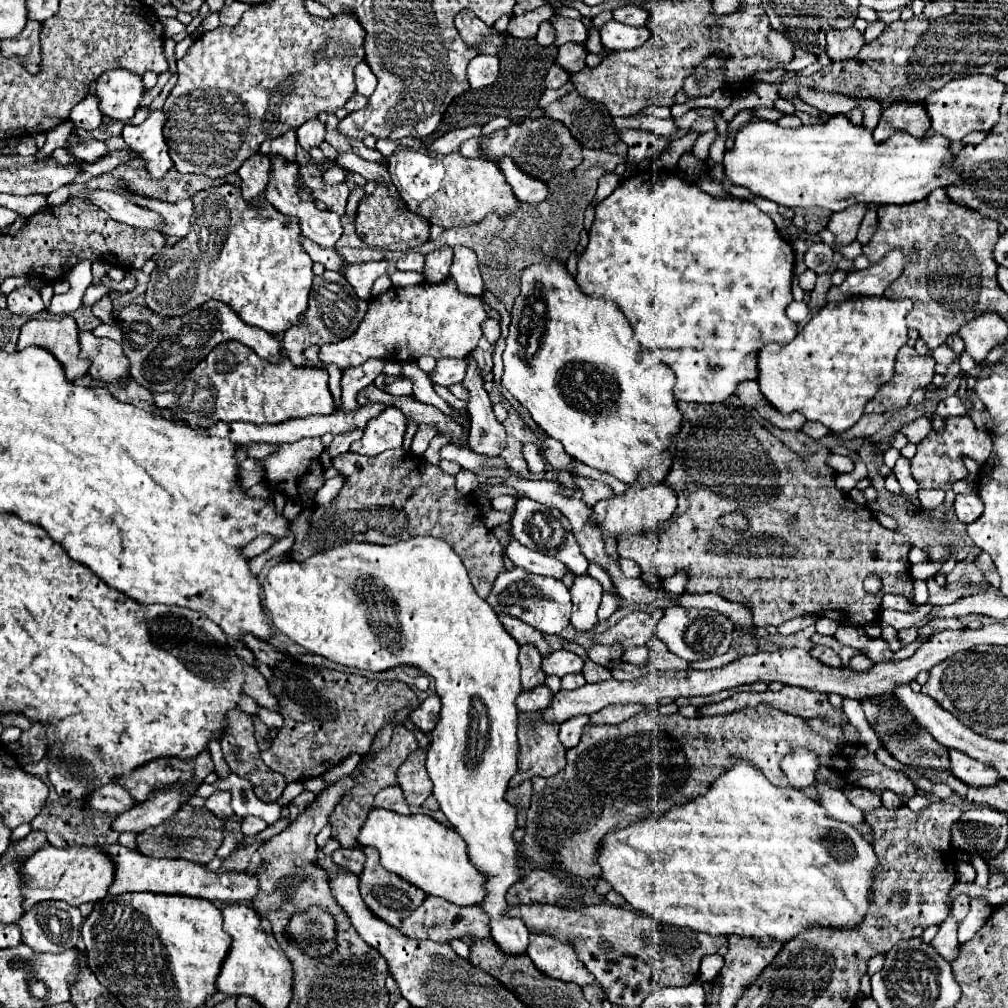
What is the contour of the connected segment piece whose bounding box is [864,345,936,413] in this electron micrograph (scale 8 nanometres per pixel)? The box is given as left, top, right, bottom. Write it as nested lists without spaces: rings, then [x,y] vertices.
[[[904,345],[898,351],[894,375],[888,383],[880,385],[876,397],[868,401],[864,413],[886,413],[904,409],[916,389],[926,389],[932,383],[936,361],[932,355],[918,355],[914,347]]]

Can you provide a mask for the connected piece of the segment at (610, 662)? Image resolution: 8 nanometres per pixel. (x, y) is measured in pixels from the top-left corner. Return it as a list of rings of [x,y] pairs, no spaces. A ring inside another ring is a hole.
[[[594,645],[588,651],[588,659],[594,661],[596,665],[606,667],[606,669],[612,669],[614,665],[618,665],[620,657],[622,657],[620,645]]]

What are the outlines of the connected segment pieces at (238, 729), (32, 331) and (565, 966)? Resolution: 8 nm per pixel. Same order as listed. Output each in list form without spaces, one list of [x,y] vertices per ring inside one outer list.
[[[236,707],[236,709],[228,711],[228,725],[224,727],[224,737],[220,737],[220,745],[222,745],[224,759],[230,765],[230,771],[240,775],[240,777],[250,779],[256,795],[264,803],[274,803],[274,801],[278,801],[278,797],[282,797],[282,791],[286,787],[286,779],[280,773],[272,771],[268,765],[264,765],[264,761],[260,759],[260,749],[258,749],[256,739],[254,739],[254,725],[242,709]]]
[[[66,315],[62,319],[30,319],[20,329],[20,339],[16,349],[30,345],[44,347],[64,365],[66,377],[76,381],[88,371],[88,361],[80,359],[80,341],[78,327],[74,317]]]
[[[530,935],[528,945],[528,957],[536,963],[540,971],[554,979],[572,981],[580,987],[594,981],[594,977],[584,969],[584,963],[576,957],[572,943],[554,941],[554,937],[548,935]]]

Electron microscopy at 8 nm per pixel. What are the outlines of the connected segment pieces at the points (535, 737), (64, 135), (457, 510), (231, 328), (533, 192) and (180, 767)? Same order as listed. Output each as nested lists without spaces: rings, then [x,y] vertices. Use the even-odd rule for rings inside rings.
[[[536,712],[523,714],[518,719],[518,739],[520,739],[520,755],[518,755],[518,773],[510,779],[510,787],[520,785],[526,779],[536,775],[550,777],[560,773],[566,766],[566,749],[560,745],[558,738],[559,724],[542,721]]]
[[[62,125],[62,127],[54,127],[54,129],[50,129],[48,133],[46,133],[46,143],[44,143],[44,147],[38,151],[38,159],[42,159],[42,157],[48,157],[56,147],[66,147],[64,143],[66,143],[66,139],[70,137],[70,125]]]
[[[402,447],[384,451],[378,457],[344,453],[332,461],[346,477],[346,485],[328,509],[318,507],[312,515],[310,509],[304,509],[290,523],[290,529],[296,533],[296,543],[290,555],[294,561],[304,561],[320,551],[348,541],[392,545],[416,535],[432,535],[452,545],[464,561],[478,595],[482,599],[488,597],[492,581],[506,571],[504,547],[494,533],[484,527],[478,501],[472,495],[458,497],[452,475],[446,475],[440,467],[436,473],[436,467],[430,467],[424,457],[416,457]]]
[[[206,301],[200,309],[192,309],[184,317],[160,317],[146,305],[128,305],[118,317],[122,319],[122,347],[130,361],[130,377],[156,393],[172,391],[176,383],[222,341],[240,341],[254,349],[258,357],[272,363],[280,359],[280,343],[276,337],[240,321],[240,315],[222,301]]]
[[[500,159],[498,161],[498,167],[506,175],[506,181],[512,185],[514,195],[520,201],[538,203],[538,201],[542,201],[546,197],[546,185],[540,183],[538,179],[526,175],[512,159]]]
[[[206,749],[200,753],[200,757],[194,757],[192,761],[176,761],[174,757],[170,761],[152,761],[152,765],[140,765],[140,769],[132,771],[128,777],[120,777],[120,783],[136,801],[148,799],[148,795],[154,789],[166,787],[176,781],[188,781],[190,777],[206,779],[206,775],[214,769],[210,751]]]

